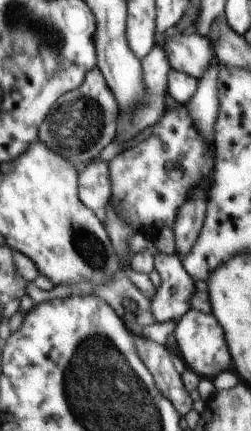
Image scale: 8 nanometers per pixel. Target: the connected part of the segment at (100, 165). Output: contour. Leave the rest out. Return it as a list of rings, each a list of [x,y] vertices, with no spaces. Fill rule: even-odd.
[[[94,159],[78,175],[78,194],[82,204],[101,215],[111,198],[109,163]]]

